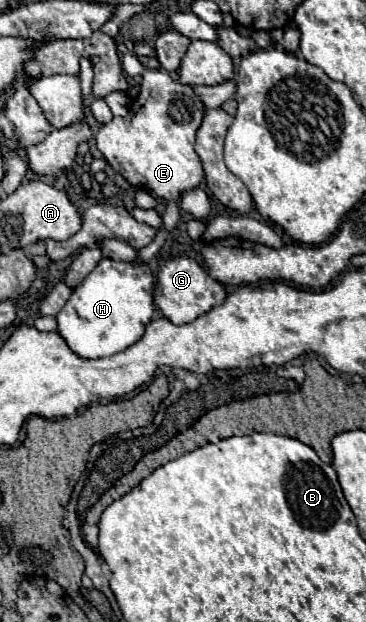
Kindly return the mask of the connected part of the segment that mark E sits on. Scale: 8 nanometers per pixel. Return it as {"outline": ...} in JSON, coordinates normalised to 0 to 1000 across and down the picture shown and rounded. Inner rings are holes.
{"outline":[[[320,69],[320,79],[336,87],[336,114],[383,117],[385,148],[363,161],[347,186],[314,186],[298,199],[270,206],[260,219],[265,238],[358,302],[396,305],[418,318],[484,325],[500,309],[538,302],[555,289],[549,257],[533,244],[533,212],[560,174],[522,138],[473,129],[445,113],[391,108],[336,69]]]}

